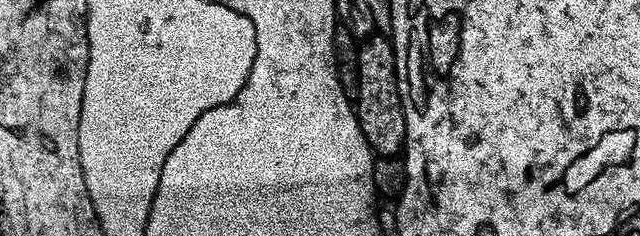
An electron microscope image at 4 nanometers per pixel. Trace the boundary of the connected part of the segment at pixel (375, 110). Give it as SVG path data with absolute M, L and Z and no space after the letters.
M374 32L358 45L359 96L355 109L369 149L381 156L397 156L405 144L405 113L397 83L392 37Z

